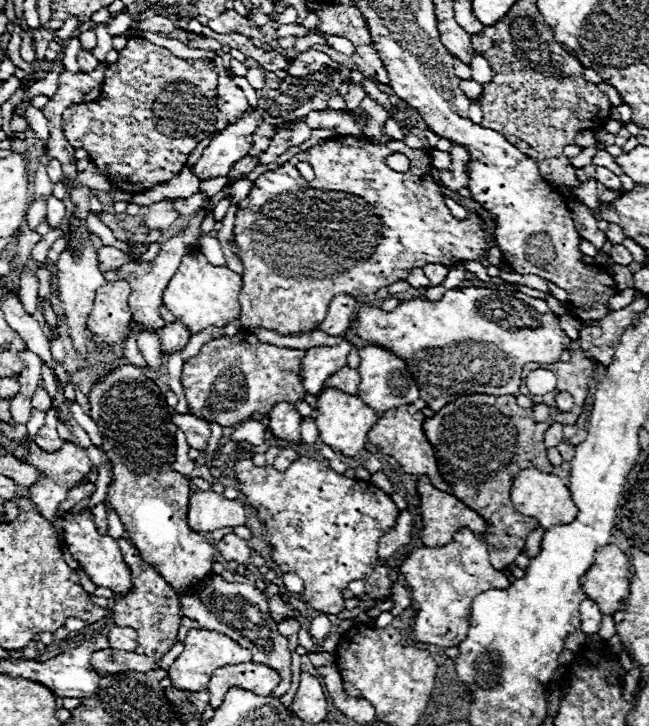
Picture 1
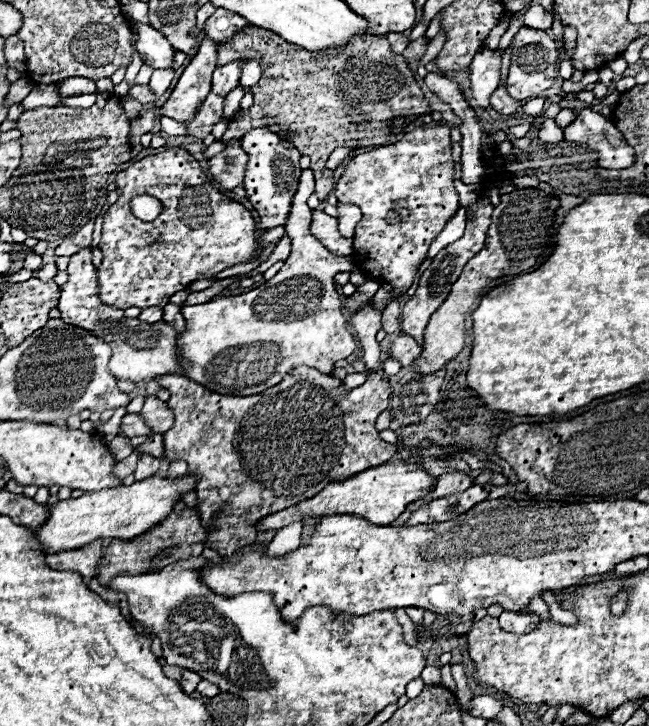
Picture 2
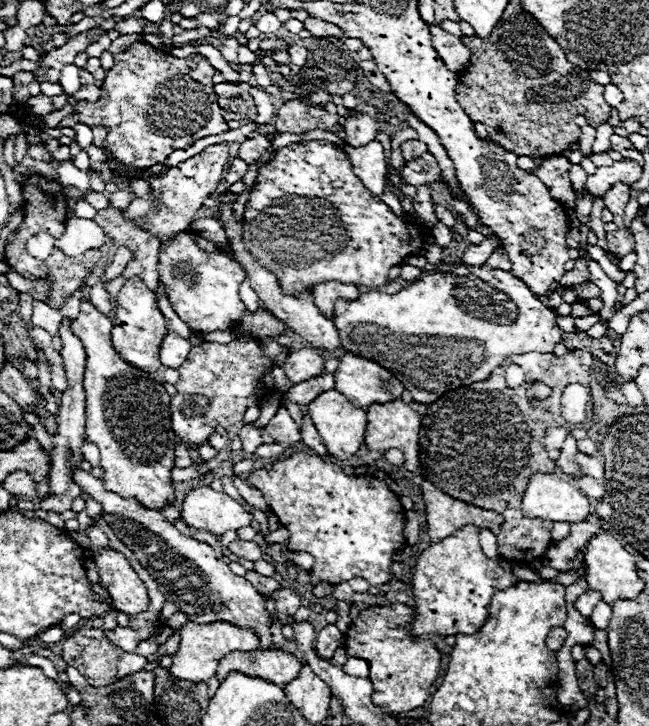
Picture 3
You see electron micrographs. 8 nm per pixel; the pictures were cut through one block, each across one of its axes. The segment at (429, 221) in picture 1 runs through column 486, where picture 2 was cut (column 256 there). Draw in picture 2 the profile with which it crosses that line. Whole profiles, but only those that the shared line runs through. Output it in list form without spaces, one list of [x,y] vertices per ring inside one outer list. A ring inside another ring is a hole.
[[[170,148],[162,154],[146,156],[134,162],[128,170],[116,174],[116,190],[120,198],[114,206],[104,214],[102,242],[100,250],[104,254],[102,266],[98,268],[98,284],[100,284],[100,300],[108,306],[126,310],[132,306],[148,308],[148,306],[166,306],[170,296],[178,290],[184,290],[188,284],[196,280],[212,278],[214,274],[236,266],[246,264],[256,256],[258,240],[256,240],[256,224],[252,214],[238,202],[228,200],[220,194],[208,180],[206,172],[196,166],[198,162],[182,148]],[[136,196],[154,196],[162,202],[162,212],[154,222],[138,220],[130,210],[130,200]]]

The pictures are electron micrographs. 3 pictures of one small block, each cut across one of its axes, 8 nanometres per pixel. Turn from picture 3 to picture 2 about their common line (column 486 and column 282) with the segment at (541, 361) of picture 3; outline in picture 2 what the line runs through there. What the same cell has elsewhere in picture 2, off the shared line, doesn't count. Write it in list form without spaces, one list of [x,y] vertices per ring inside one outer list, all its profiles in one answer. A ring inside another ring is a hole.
[[[296,366],[278,386],[242,398],[210,392],[178,374],[166,374],[154,380],[169,390],[167,405],[176,416],[174,426],[164,434],[164,458],[168,462],[186,460],[190,466],[188,470],[198,476],[198,510],[202,514],[202,524],[212,528],[208,530],[204,546],[220,552],[220,556],[236,554],[252,544],[270,544],[274,532],[272,536],[262,538],[270,532],[260,532],[254,526],[258,518],[294,506],[294,502],[302,502],[302,498],[312,498],[330,482],[342,482],[362,470],[386,464],[396,454],[396,444],[384,442],[376,430],[376,420],[386,410],[392,394],[388,378],[378,372],[368,372],[362,386],[346,392],[342,380],[332,374],[320,374],[314,368]],[[218,510],[222,510],[222,520],[212,520]]]

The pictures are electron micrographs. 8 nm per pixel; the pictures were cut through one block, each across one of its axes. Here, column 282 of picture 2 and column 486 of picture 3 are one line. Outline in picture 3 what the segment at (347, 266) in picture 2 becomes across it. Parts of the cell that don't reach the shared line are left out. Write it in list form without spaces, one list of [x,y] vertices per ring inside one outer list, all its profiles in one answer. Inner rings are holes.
[[[460,264],[448,272],[426,274],[396,294],[370,290],[356,300],[340,298],[336,300],[332,322],[338,330],[342,346],[348,352],[378,362],[390,374],[394,374],[406,390],[414,394],[416,402],[432,404],[444,392],[486,380],[490,372],[512,354],[552,352],[554,346],[562,340],[562,330],[556,326],[554,316],[556,314],[544,306],[526,284],[510,272],[500,268],[486,268],[484,264]]]

